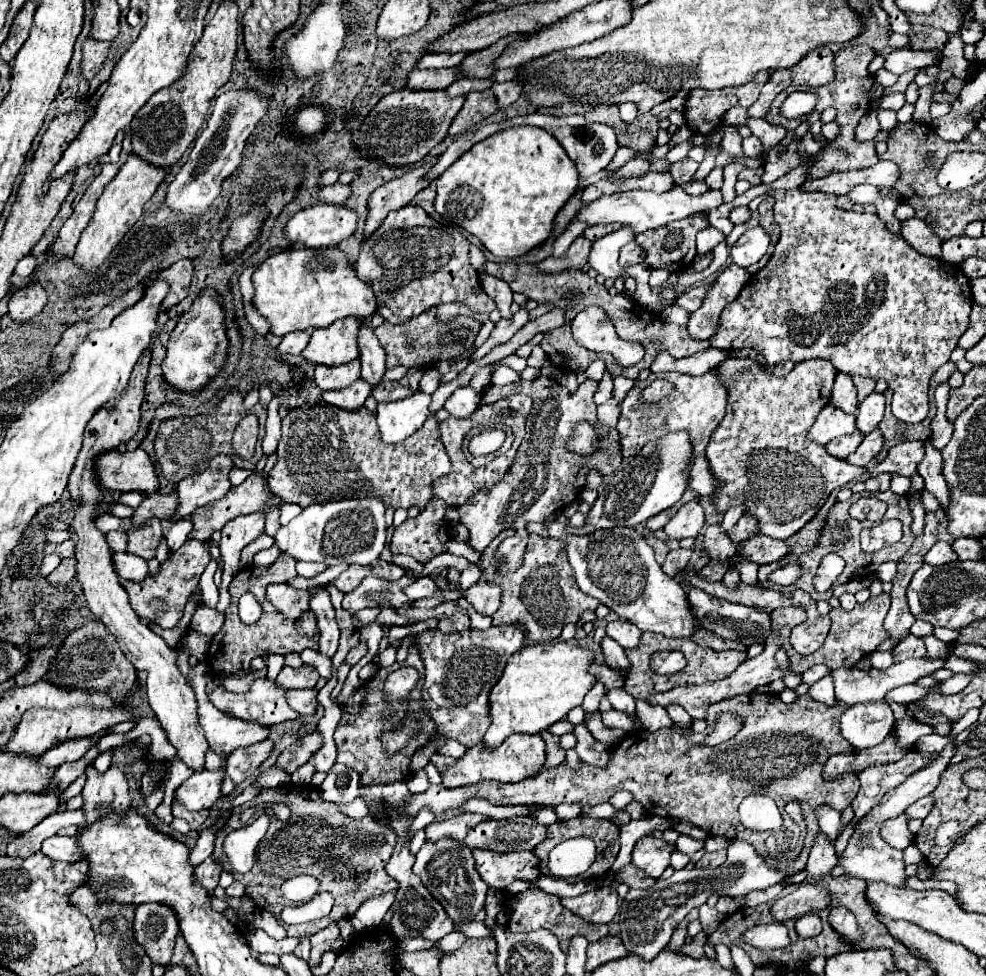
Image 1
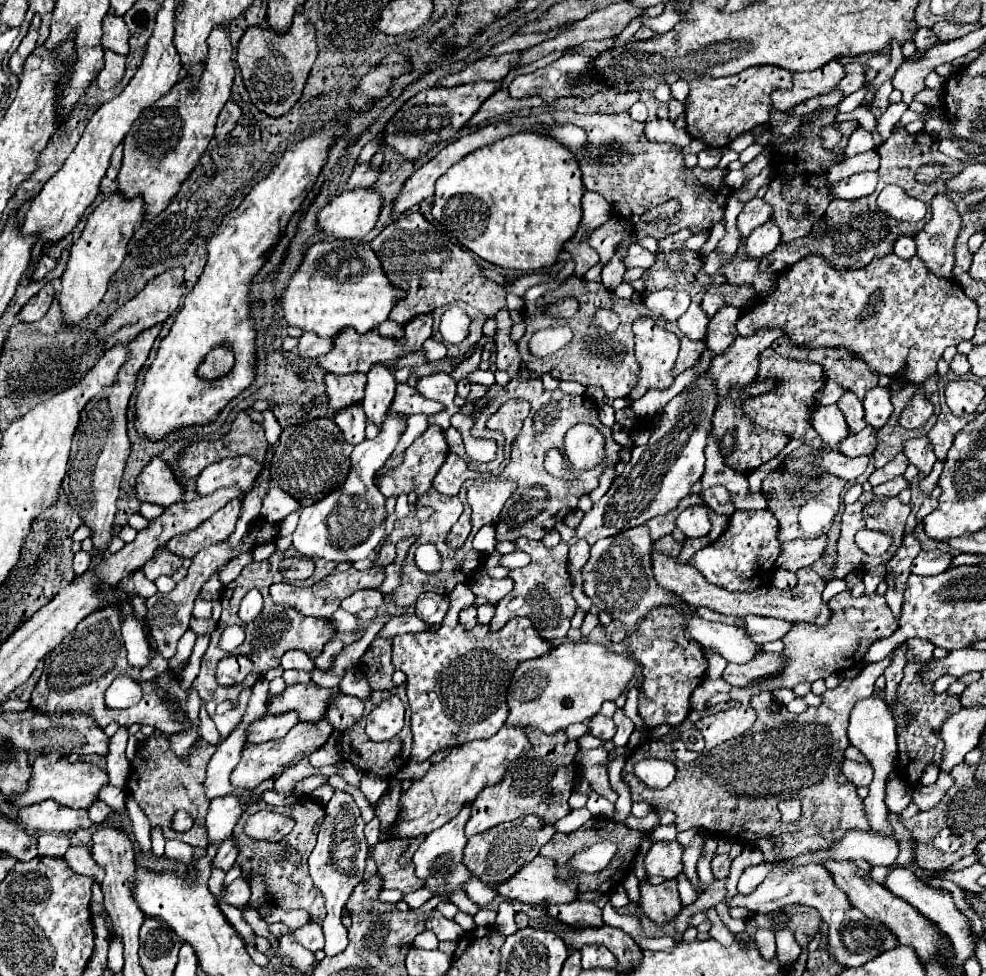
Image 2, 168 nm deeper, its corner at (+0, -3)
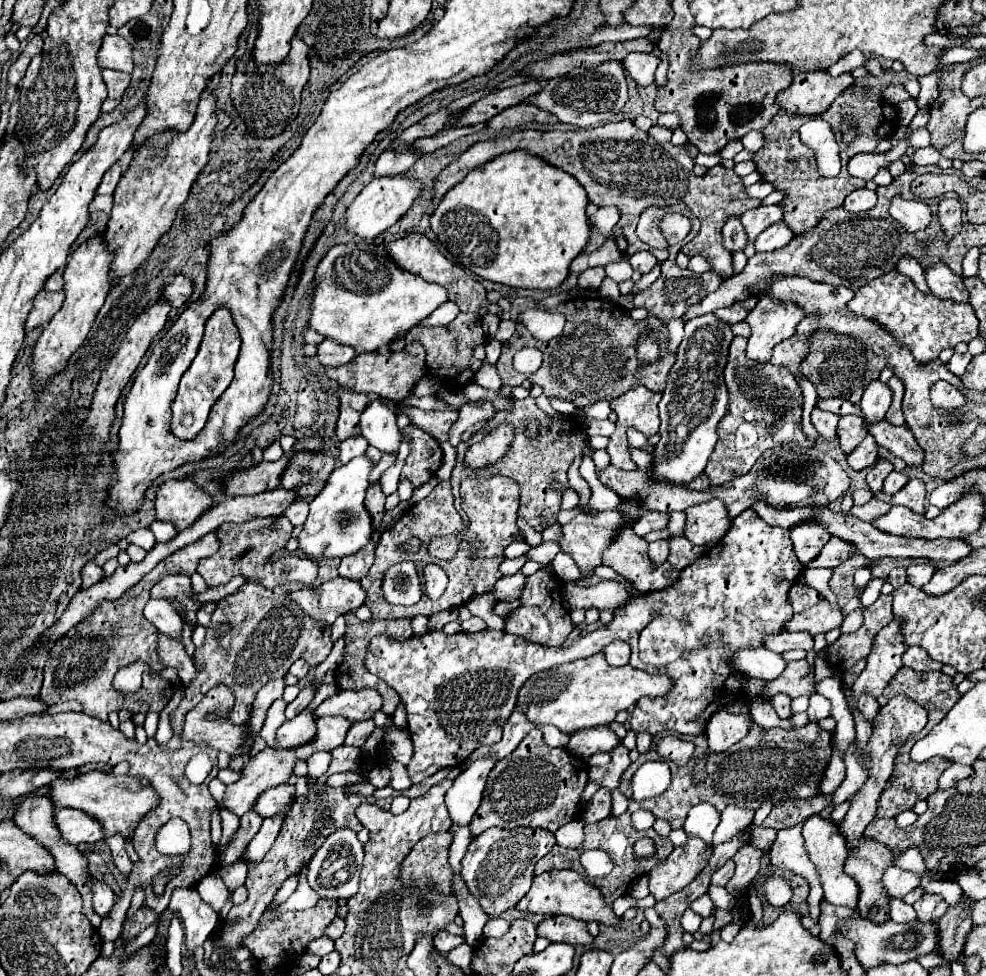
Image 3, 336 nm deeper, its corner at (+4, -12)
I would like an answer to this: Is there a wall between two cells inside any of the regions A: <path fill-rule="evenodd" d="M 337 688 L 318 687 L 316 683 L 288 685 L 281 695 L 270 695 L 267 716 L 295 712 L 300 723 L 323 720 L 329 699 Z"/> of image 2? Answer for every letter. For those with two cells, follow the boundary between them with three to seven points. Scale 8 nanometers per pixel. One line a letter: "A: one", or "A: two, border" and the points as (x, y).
A: one

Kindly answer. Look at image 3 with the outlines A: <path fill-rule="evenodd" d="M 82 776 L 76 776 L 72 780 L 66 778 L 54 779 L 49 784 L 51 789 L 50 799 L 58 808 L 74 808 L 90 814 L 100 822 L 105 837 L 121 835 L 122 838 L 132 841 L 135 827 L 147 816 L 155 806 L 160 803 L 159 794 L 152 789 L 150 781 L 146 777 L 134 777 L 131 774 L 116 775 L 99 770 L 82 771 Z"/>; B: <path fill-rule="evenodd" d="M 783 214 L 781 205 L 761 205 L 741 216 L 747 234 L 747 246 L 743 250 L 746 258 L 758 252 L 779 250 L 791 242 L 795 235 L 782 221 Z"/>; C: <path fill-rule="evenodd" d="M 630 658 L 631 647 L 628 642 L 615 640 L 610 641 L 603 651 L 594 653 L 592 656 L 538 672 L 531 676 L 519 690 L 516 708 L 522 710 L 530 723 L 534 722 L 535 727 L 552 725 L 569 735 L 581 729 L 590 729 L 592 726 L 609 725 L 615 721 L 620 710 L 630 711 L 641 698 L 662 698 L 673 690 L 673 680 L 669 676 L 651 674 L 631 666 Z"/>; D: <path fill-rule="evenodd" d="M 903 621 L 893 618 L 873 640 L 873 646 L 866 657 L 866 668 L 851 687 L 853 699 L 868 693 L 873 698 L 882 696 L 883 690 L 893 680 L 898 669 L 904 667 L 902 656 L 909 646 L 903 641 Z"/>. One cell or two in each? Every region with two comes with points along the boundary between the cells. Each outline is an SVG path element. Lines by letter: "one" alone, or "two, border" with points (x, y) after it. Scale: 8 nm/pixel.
A: one
B: two, border (781, 221), (778, 220), (768, 225), (755, 238), (753, 246), (757, 252)
C: two, border (603, 651), (605, 659), (611, 665), (629, 664)
D: one

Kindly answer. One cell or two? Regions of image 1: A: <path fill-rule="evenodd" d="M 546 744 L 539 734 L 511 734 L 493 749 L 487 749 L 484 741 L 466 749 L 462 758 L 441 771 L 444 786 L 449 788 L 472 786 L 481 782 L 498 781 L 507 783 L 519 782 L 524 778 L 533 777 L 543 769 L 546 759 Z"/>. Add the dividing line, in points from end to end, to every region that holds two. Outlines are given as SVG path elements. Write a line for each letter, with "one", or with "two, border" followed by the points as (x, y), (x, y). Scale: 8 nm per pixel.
A: one

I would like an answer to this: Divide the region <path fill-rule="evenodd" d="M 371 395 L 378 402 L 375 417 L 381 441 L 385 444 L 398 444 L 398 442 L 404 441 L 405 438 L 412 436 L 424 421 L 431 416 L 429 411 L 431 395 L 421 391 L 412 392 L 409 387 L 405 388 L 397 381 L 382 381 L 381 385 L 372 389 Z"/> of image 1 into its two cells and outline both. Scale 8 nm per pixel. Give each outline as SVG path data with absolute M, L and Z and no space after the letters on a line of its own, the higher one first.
M397 381L395 382L383 382L377 388L372 389L372 397L375 398L378 403L390 403L402 400L410 395L414 395L415 392L409 387L401 386Z
M417 391L397 402L378 403L376 422L385 444L398 444L408 438L431 416L431 395Z

